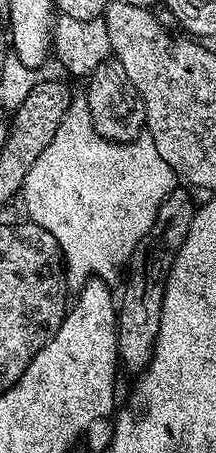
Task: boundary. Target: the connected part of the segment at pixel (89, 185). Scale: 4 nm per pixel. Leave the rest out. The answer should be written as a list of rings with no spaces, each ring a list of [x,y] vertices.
[[[74,98],[70,101],[68,114],[60,130],[56,130],[56,138],[52,138],[52,142],[44,146],[44,154],[40,154],[40,158],[32,162],[32,170],[28,170],[24,178],[20,200],[26,203],[26,212],[30,215],[27,216],[29,223],[48,230],[48,234],[56,238],[62,251],[66,283],[71,289],[77,290],[95,278],[109,285],[113,285],[114,280],[121,281],[137,244],[148,234],[148,230],[152,229],[157,210],[176,187],[172,166],[168,166],[168,162],[160,158],[160,150],[156,150],[149,135],[139,136],[136,147],[138,152],[130,156],[130,172],[138,179],[138,201],[130,200],[129,194],[126,193],[126,179],[129,178],[130,172],[126,169],[125,158],[118,156],[119,145],[104,139],[96,131],[92,114],[88,110],[88,102],[84,98]]]

